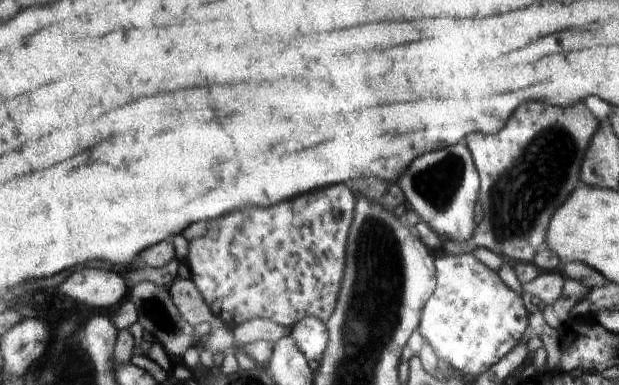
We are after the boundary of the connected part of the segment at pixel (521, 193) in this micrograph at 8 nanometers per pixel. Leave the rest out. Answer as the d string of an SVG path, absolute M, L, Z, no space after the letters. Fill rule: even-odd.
M528 101L516 111L516 119L508 123L508 131L468 135L466 143L480 176L479 203L483 211L472 243L530 263L536 249L546 241L546 229L555 211L579 185L580 165L596 129L598 121L584 103L562 109Z

